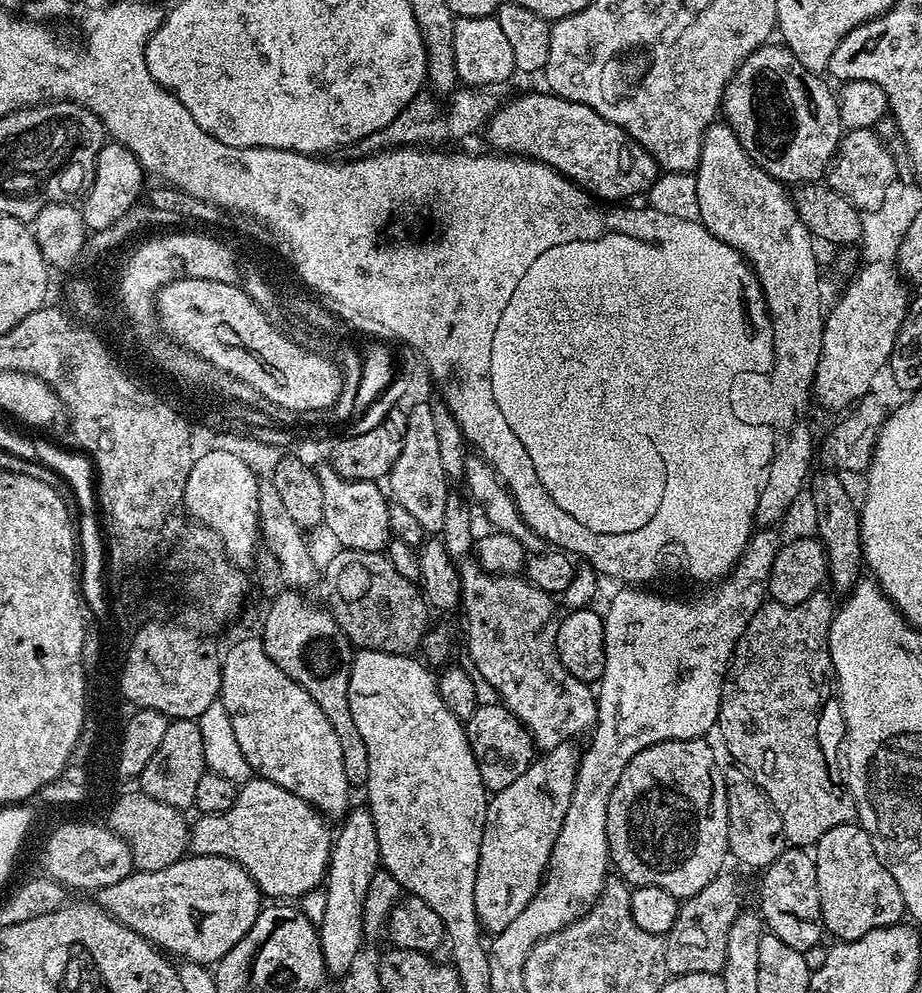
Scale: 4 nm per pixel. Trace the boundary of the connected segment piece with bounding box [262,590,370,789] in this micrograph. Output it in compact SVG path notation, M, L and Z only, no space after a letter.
M287 590L267 605L262 633L264 649L282 674L298 682L298 686L318 702L318 710L326 714L326 722L334 726L334 734L338 734L338 742L342 742L346 782L353 789L363 789L370 774L370 754L366 750L366 742L362 742L362 734L358 734L358 726L354 726L354 714L350 714L348 687L354 652L331 611L327 607L315 608L300 596L303 595L299 591Z

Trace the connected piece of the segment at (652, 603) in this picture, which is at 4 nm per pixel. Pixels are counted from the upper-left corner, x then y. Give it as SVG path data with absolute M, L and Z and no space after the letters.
M756 530L744 547L744 554L736 563L734 571L723 580L713 583L709 592L696 596L693 600L675 600L672 596L659 596L640 586L630 586L623 595L616 597L612 605L611 616L604 617L604 649L606 662L604 673L598 681L598 711L596 726L591 733L592 741L583 751L580 768L576 772L576 786L570 798L570 810L562 822L562 830L554 842L552 857L548 860L548 871L540 882L540 889L534 898L506 926L506 930L495 933L487 945L488 961L494 962L496 976L498 970L510 970L510 960L516 960L516 966L524 966L532 947L550 934L562 930L568 924L579 920L600 897L610 876L608 858L608 839L606 838L606 810L610 806L610 794L622 778L622 770L646 746L654 746L667 740L699 740L707 737L708 731L717 727L720 719L720 695L724 685L724 675L732 659L732 652L738 646L738 638L750 626L750 618L765 603L766 589L774 558L782 537L776 530Z

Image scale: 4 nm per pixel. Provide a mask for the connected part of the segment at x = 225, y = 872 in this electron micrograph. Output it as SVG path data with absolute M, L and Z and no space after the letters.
M191 854L166 870L134 870L122 882L99 889L94 900L157 949L181 956L179 959L189 964L205 966L219 962L248 933L262 907L260 887L238 862Z

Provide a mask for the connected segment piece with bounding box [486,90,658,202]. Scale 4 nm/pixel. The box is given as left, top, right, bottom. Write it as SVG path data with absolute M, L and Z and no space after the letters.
M547 90L520 96L517 100L501 103L496 113L486 125L489 149L500 154L527 156L554 170L558 170L567 180L575 182L579 188L591 194L600 202L628 202L631 196L647 193L658 175L656 159L636 140L631 140L618 125L602 118L590 106L554 96Z

